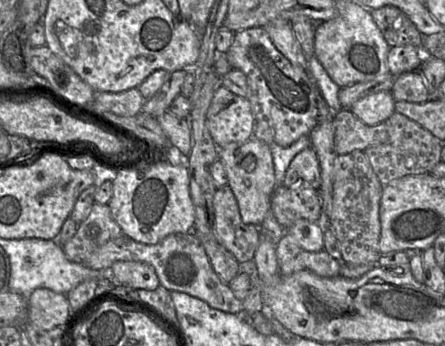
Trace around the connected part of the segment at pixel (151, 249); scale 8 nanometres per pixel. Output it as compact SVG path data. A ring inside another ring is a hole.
M192 231L170 234L156 244L140 243L123 234L106 242L86 261L78 264L85 264L93 270L109 271L109 268L116 261L148 263L154 268L160 284L169 291L189 294L223 312L244 314L242 300L238 299L228 284L224 283L215 273L200 240Z

